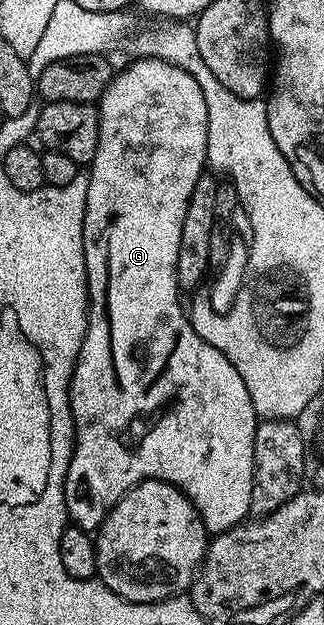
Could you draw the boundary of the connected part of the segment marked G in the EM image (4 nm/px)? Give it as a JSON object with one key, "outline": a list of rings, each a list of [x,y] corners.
{"outline":[[[138,57],[131,67],[117,72],[113,82],[102,94],[96,106],[100,119],[100,138],[96,157],[88,164],[88,201],[84,213],[82,236],[84,237],[84,261],[86,262],[86,294],[88,310],[86,313],[86,332],[82,343],[78,344],[78,359],[74,362],[74,371],[70,374],[68,386],[70,398],[70,417],[74,422],[74,452],[70,454],[70,464],[64,485],[66,513],[69,522],[83,531],[97,532],[106,515],[128,493],[130,487],[142,479],[164,479],[181,489],[189,499],[193,499],[194,508],[202,517],[202,524],[207,532],[228,531],[241,524],[250,515],[250,498],[254,488],[254,428],[256,416],[254,406],[248,397],[236,365],[220,353],[208,341],[204,341],[194,331],[189,321],[184,303],[180,298],[178,278],[176,277],[176,257],[180,257],[180,231],[184,229],[184,215],[188,213],[188,201],[196,183],[204,173],[206,162],[206,138],[208,137],[208,115],[204,105],[204,95],[198,83],[187,71],[173,67],[162,59]]]}

